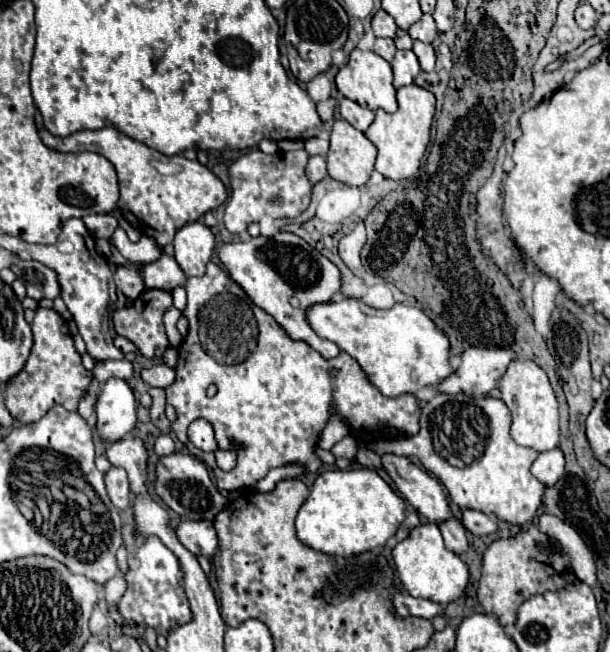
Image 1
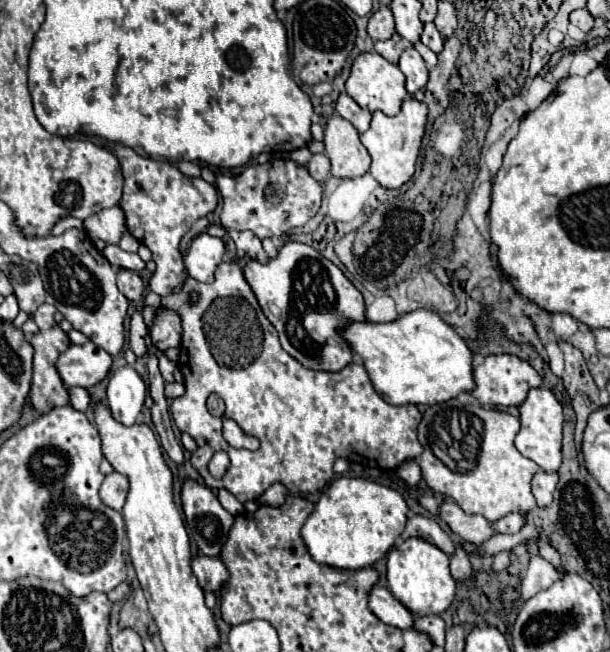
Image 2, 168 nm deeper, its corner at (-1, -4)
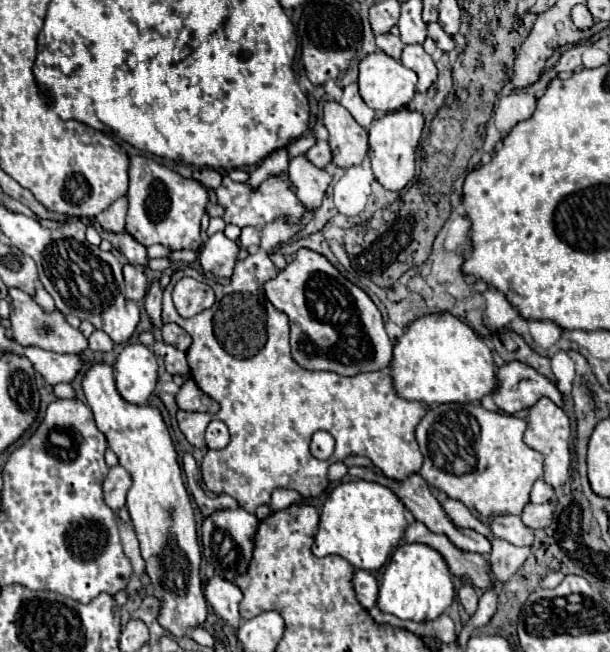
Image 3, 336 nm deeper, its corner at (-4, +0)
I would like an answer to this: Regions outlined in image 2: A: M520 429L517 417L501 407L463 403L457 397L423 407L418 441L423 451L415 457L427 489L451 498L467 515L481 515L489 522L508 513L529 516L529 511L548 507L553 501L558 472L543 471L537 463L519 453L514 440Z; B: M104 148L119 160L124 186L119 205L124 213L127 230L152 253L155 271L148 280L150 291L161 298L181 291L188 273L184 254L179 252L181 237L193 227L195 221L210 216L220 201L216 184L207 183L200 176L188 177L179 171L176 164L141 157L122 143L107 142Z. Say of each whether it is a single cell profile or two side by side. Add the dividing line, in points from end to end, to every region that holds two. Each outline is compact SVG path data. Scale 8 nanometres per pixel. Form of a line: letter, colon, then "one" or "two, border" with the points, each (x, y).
A: two, border (540, 469), (531, 479), (531, 492), (538, 508)
B: one

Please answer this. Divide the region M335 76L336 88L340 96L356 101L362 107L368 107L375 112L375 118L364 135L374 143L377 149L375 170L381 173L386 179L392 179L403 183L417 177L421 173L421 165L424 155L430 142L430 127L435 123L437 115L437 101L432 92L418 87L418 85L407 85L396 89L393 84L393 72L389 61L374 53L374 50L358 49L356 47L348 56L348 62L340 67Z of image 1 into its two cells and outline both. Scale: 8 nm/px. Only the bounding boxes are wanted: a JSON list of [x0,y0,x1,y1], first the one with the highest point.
[[335,47,398,113],[364,85,437,183]]

